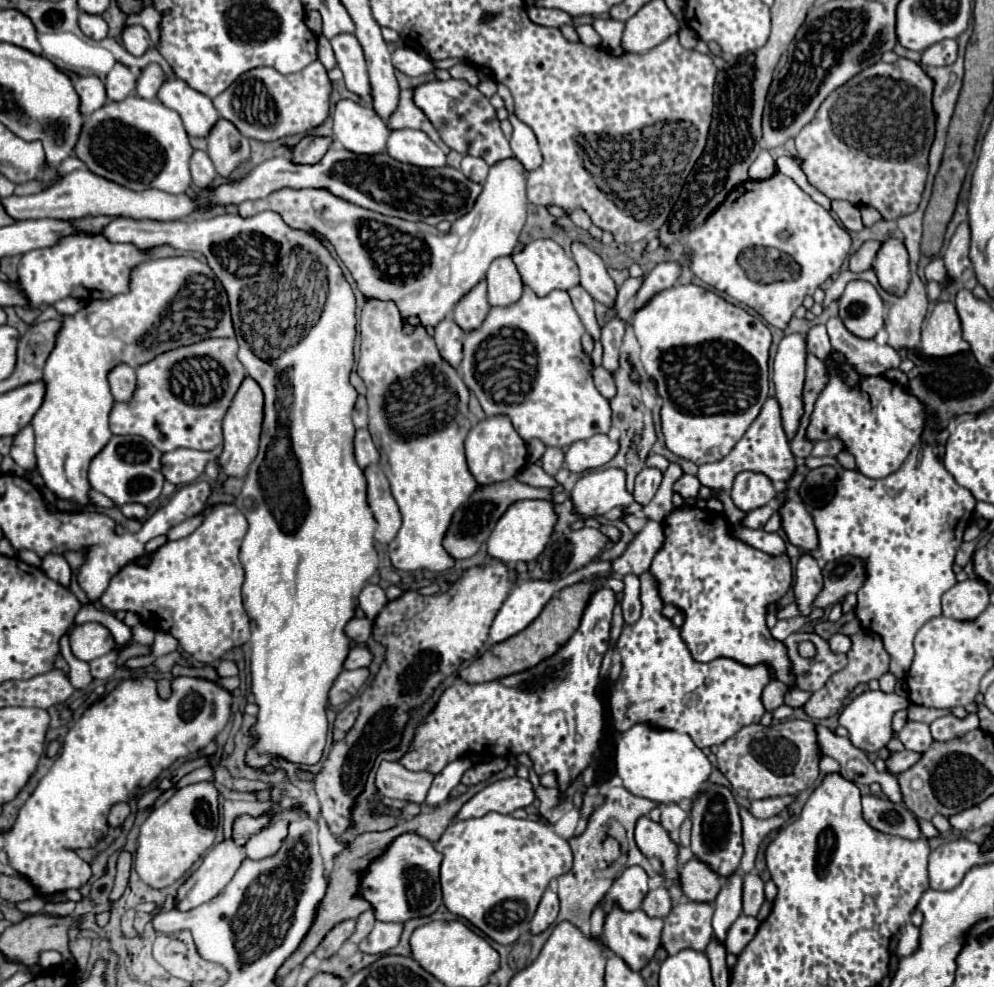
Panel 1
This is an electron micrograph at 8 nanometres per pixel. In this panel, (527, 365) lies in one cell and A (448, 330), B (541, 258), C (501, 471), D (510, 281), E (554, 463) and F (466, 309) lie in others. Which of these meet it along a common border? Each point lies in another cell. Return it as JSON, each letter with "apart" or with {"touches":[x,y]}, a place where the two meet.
{"A":{"touches":[462,350]},"B":{"touches":[543,296]},"C":{"touches":[511,422]},"D":{"touches":[511,304]},"E":{"touches":[554,447]},"F":{"touches":[482,322]}}

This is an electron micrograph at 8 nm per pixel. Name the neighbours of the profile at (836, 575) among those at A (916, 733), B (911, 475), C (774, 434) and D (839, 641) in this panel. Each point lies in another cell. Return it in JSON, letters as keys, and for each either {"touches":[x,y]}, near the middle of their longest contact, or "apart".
{"A":"apart","B":{"touches":[855,556]},"C":"apart","D":"apart"}

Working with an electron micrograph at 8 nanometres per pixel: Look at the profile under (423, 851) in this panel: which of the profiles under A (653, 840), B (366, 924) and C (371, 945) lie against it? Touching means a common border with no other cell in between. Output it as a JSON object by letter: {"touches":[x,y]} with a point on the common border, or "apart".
{"A":"apart","B":{"touches":[374,914]},"C":{"touches":[389,921]}}

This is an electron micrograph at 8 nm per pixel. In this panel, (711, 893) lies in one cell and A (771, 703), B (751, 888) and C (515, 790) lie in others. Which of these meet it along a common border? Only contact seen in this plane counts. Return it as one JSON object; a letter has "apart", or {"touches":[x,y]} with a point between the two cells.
{"A":"apart","B":"apart","C":"apart"}

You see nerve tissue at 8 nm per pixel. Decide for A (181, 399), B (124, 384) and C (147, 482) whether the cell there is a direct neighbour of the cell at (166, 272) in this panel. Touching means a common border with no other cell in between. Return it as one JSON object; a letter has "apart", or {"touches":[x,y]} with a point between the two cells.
{"A":{"touches":[184,345]},"B":{"touches":[111,369]},"C":{"touches":[92,460]}}

